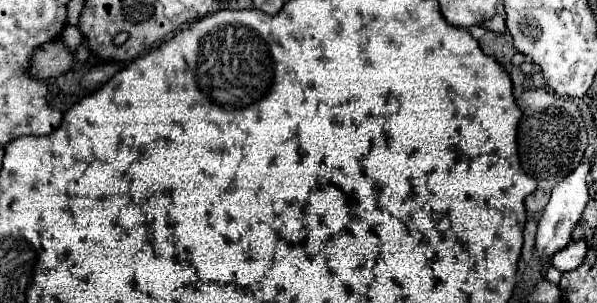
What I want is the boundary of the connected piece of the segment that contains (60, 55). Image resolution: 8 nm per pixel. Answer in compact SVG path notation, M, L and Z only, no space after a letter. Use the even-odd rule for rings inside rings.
M61 40L50 41L38 47L30 57L30 77L34 79L48 79L62 75L72 67L74 55L66 51Z

